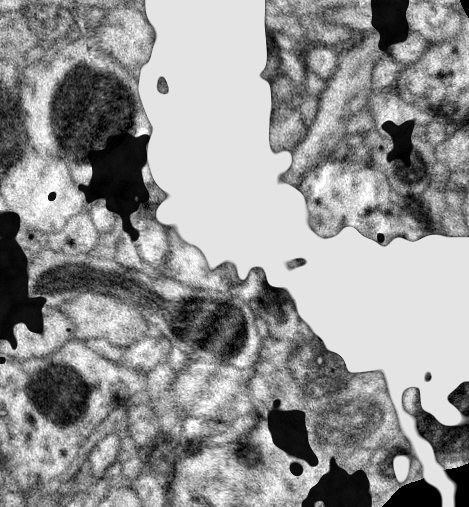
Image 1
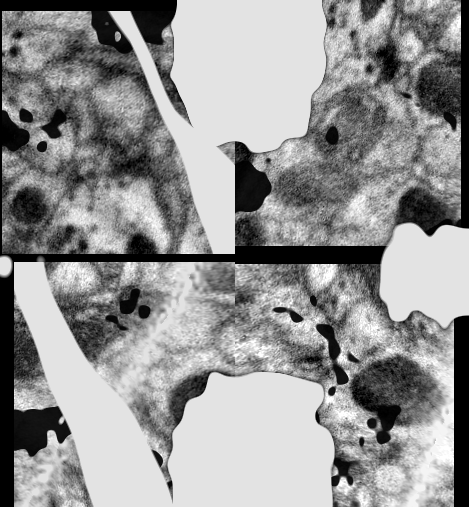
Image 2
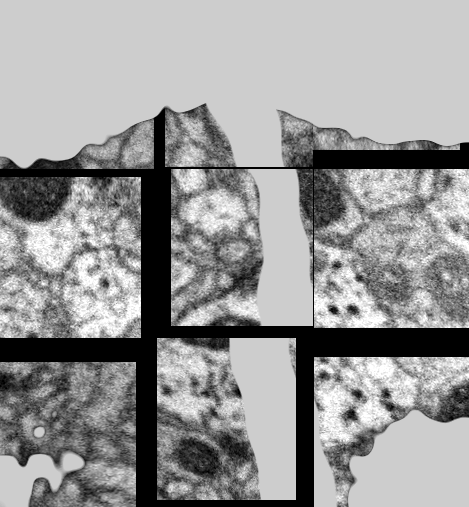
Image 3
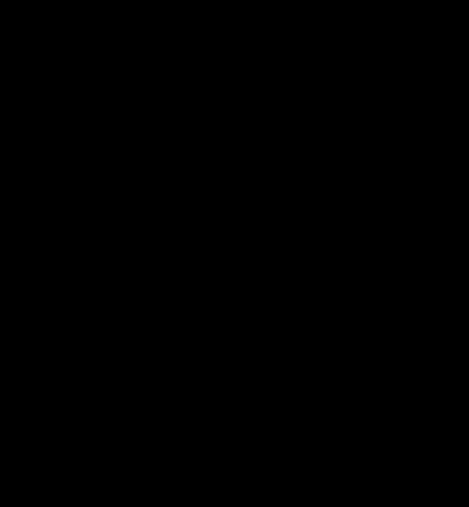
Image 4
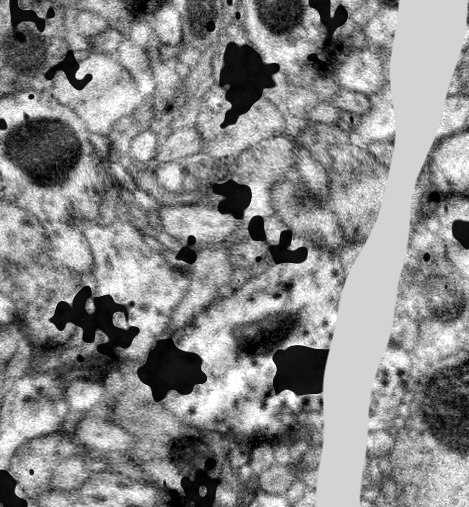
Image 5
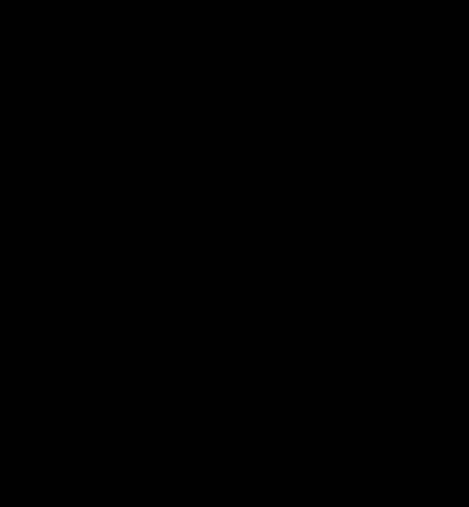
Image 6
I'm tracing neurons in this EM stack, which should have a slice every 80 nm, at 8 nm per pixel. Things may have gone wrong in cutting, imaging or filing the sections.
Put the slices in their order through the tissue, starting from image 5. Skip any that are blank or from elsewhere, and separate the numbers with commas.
5, 3, 1, 2

